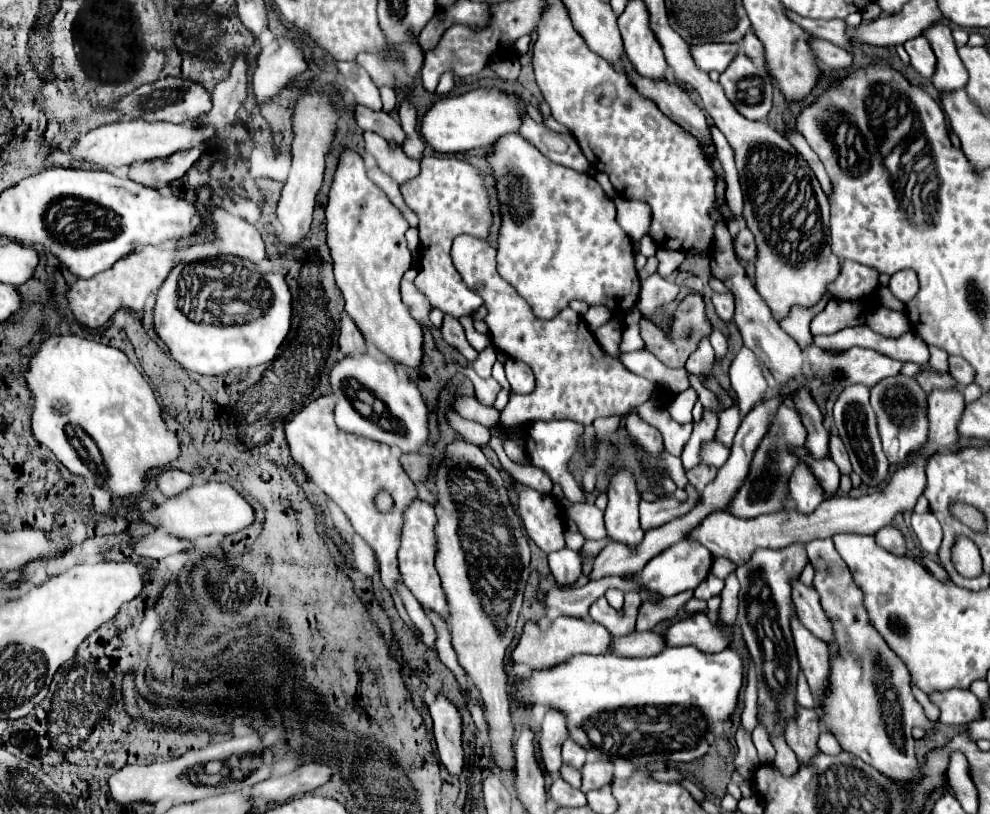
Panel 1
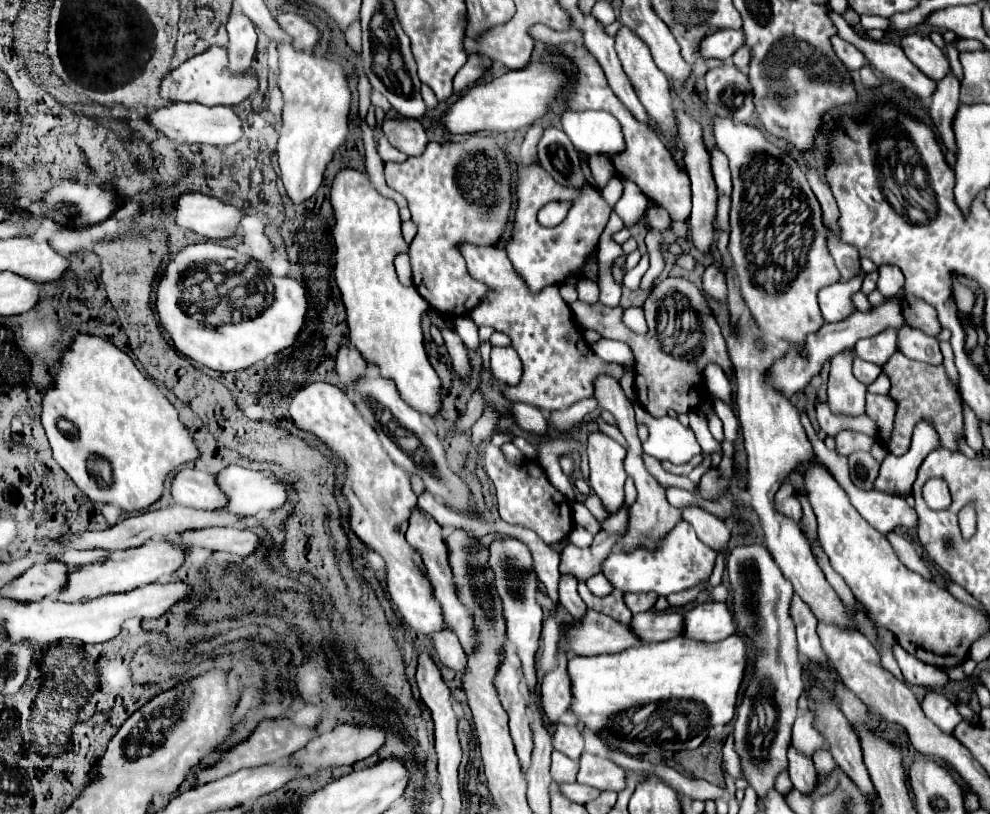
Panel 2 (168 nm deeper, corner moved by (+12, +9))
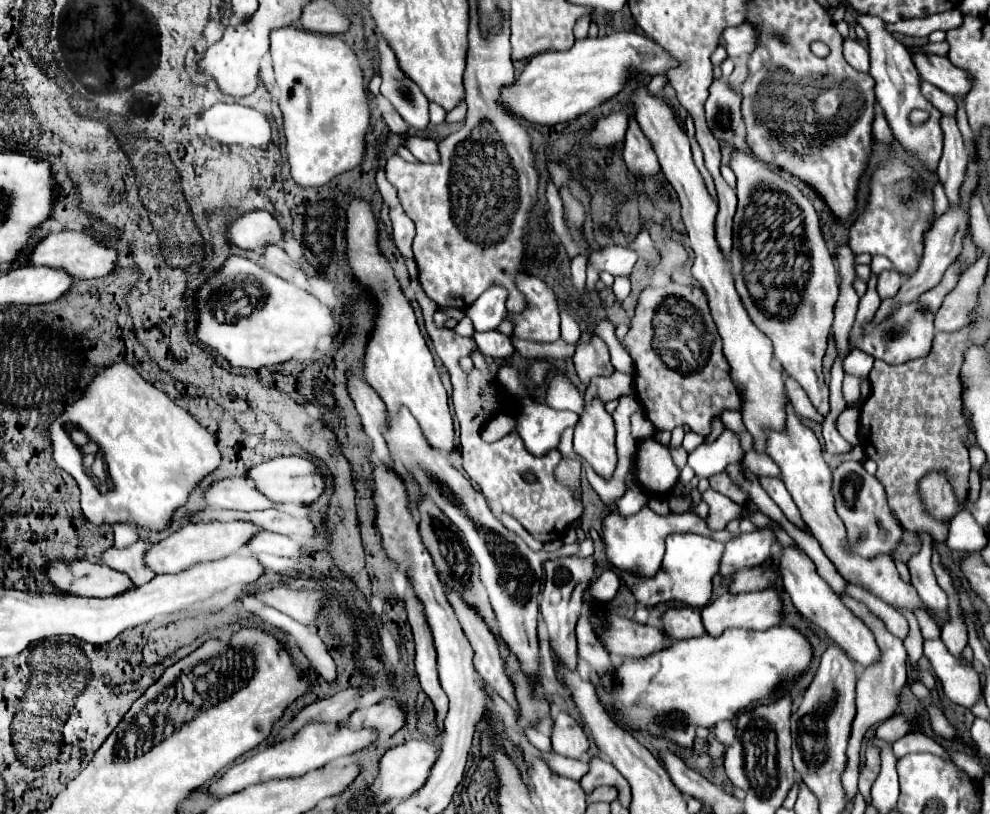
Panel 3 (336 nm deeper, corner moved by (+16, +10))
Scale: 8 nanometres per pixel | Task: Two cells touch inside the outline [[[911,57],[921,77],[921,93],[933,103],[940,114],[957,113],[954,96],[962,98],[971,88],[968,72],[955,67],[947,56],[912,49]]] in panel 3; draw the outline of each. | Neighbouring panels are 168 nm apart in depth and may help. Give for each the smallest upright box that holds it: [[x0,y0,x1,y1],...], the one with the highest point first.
[[911,49,971,98],[921,80,957,114]]

